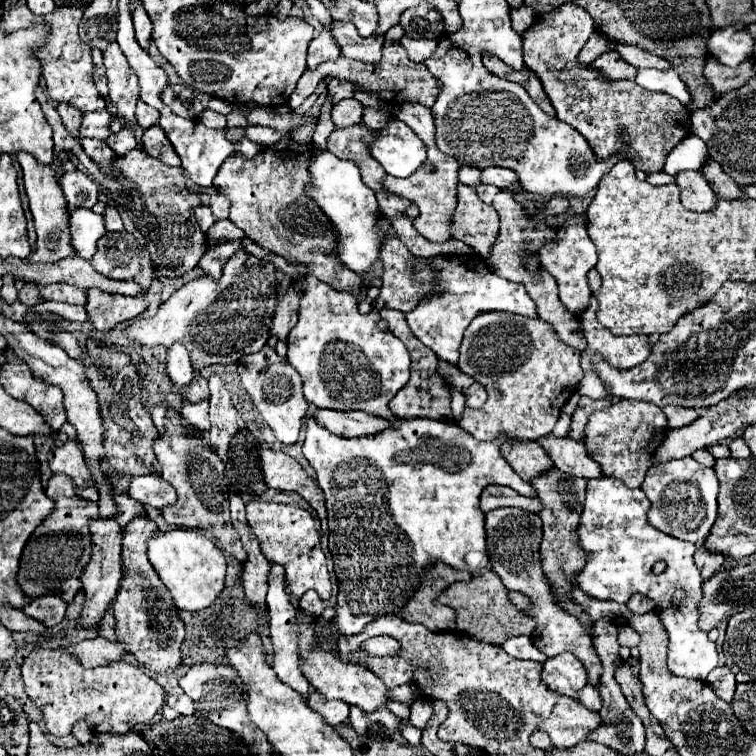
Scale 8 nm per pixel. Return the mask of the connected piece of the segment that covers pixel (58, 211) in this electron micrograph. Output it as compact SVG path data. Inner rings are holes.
M17 153L19 165L23 169L23 181L25 181L25 193L29 197L29 209L33 213L35 231L37 231L37 249L27 257L29 263L57 263L69 255L73 255L71 235L69 235L69 221L67 221L67 201L57 185L53 171L47 165L37 163L35 157L29 153Z

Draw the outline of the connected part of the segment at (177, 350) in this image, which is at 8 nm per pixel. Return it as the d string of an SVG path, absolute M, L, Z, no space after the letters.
M175 343L173 347L167 349L167 373L177 391L183 391L183 387L189 387L193 381L193 367L189 361L189 353L181 343Z

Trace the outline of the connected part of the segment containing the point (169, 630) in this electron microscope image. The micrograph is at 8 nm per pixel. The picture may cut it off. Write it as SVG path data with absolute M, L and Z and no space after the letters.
M135 517L125 527L123 537L123 571L129 579L121 581L121 589L115 599L115 619L117 619L117 639L127 645L127 651L137 657L139 663L149 669L161 673L165 669L177 669L181 663L179 647L185 639L185 625L177 617L177 607L165 589L165 585L157 579L153 565L147 559L147 541L157 537L161 531L149 517Z

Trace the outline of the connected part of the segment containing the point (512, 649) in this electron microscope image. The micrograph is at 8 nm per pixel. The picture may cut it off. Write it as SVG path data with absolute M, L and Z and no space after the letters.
M511 637L503 643L503 649L515 659L529 659L529 661L539 661L539 663L543 663L547 659L547 655L541 653L531 643L531 637Z

